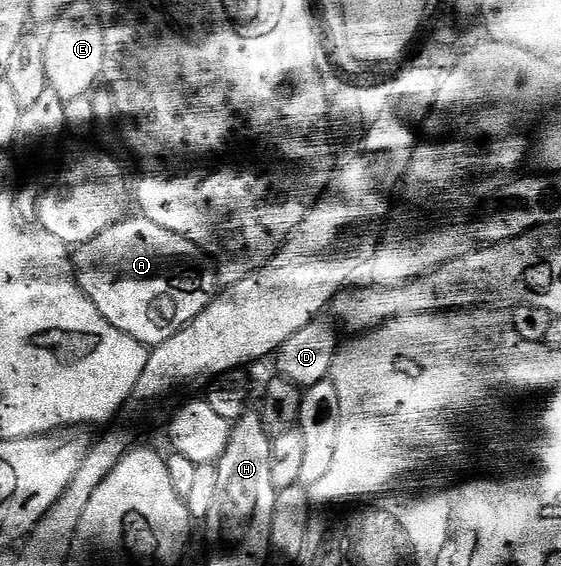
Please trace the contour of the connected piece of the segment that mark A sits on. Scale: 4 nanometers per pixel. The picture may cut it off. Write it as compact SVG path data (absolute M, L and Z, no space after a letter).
M128 217L88 243L80 244L73 259L80 268L91 267L91 287L86 288L86 293L89 301L97 305L97 313L113 329L121 329L121 333L144 343L148 349L169 341L173 333L204 311L217 294L217 272L212 260L185 237L169 233L169 229L161 229L161 225L153 225L153 221L142 217Z

